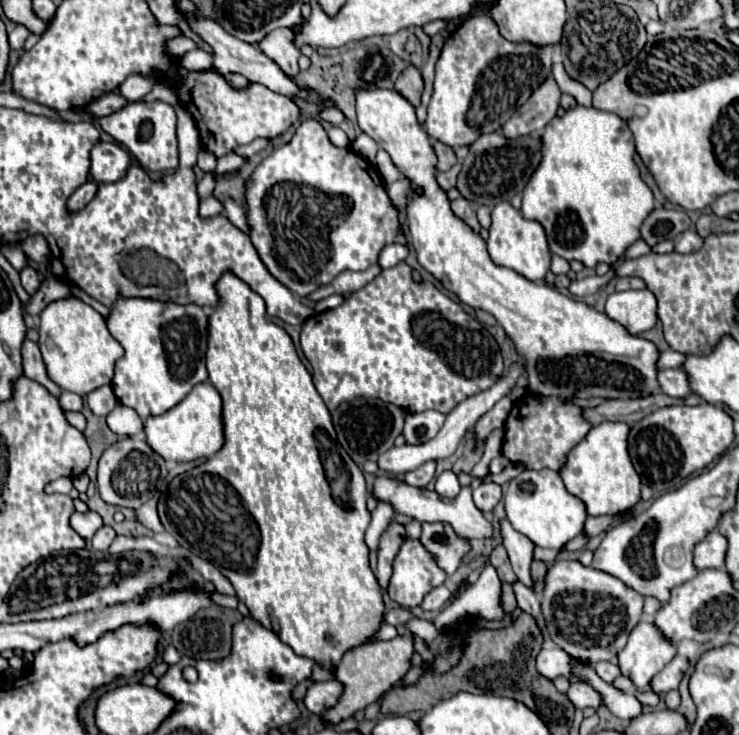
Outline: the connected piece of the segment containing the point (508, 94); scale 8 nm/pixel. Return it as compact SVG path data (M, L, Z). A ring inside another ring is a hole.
M475 13L445 41L441 59L435 67L435 91L427 109L425 131L431 139L457 149L473 145L483 133L499 133L503 123L531 97L531 93L549 77L553 67L553 47L537 47L531 43L511 43L497 31L497 25L487 15Z

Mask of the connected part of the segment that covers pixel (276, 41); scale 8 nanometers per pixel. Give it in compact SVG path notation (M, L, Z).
M273 31L273 35L267 35L259 47L287 77L295 77L299 73L297 59L301 53L297 47L293 47L293 35L289 35L289 31Z

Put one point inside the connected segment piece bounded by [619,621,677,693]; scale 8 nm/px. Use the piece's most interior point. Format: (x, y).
(645, 654)

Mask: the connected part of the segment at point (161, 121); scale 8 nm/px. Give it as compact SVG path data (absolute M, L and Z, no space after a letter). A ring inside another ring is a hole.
M151 101L151 103L131 103L119 113L99 119L101 127L121 145L125 145L135 159L141 161L145 169L165 171L177 167L177 137L175 137L175 111L169 103Z

